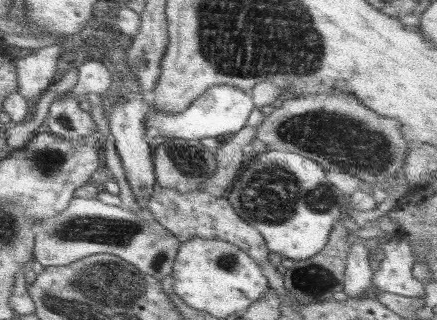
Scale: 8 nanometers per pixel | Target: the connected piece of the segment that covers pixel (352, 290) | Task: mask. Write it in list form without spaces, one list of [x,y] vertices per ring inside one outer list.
[[[355,241],[350,242],[343,281],[343,292],[348,298],[362,298],[378,293],[374,290],[373,272],[367,262],[369,255],[370,252],[364,245]]]

